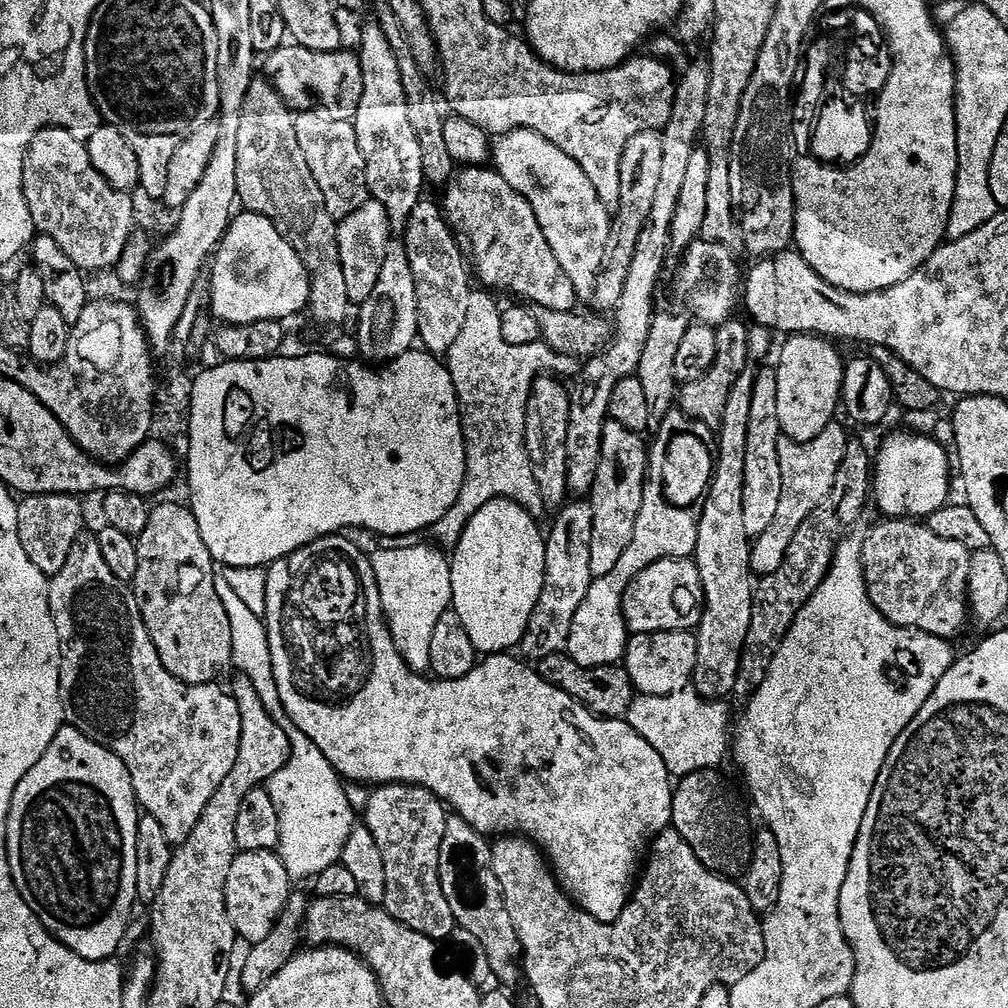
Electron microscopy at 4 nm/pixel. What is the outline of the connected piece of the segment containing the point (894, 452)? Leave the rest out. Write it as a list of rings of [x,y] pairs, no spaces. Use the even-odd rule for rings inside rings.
[[[916,430],[896,432],[884,440],[880,453],[874,456],[874,502],[884,511],[888,518],[927,518],[934,514],[934,510],[944,507],[949,503],[948,491],[952,488],[954,480],[954,464],[948,461],[948,452],[936,440],[931,440],[931,435],[921,434]]]

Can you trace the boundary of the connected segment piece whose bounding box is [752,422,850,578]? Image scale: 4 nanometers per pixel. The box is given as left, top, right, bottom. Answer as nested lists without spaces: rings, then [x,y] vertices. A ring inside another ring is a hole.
[[[833,422],[810,442],[798,442],[788,436],[781,435],[778,442],[778,458],[782,462],[782,498],[778,502],[778,515],[774,522],[762,530],[760,536],[752,542],[752,571],[763,578],[774,574],[782,562],[786,562],[786,550],[790,550],[790,542],[794,542],[794,534],[798,534],[798,526],[814,514],[814,510],[830,494],[834,486],[834,478],[838,474],[838,466],[842,462],[842,454],[846,454],[846,446],[850,436],[844,433],[839,422]]]

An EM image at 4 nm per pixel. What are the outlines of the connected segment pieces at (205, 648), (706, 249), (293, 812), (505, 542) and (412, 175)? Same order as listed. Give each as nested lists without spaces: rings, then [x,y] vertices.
[[[160,504],[153,507],[149,514],[149,522],[146,528],[142,530],[140,536],[135,541],[138,554],[138,570],[134,579],[134,591],[140,609],[142,610],[142,618],[148,627],[150,638],[154,642],[154,646],[158,650],[158,654],[162,658],[162,662],[166,666],[166,670],[170,670],[182,682],[187,684],[210,684],[219,681],[220,675],[224,672],[224,667],[227,664],[233,663],[232,659],[232,639],[230,638],[230,618],[227,617],[226,606],[223,604],[223,599],[219,596],[218,590],[215,588],[215,574],[217,572],[217,565],[212,559],[210,550],[206,546],[206,542],[202,540],[202,530],[198,530],[198,522],[194,518],[191,507],[180,504]]]
[[[697,238],[683,249],[684,261],[680,264],[680,292],[692,307],[691,315],[699,323],[719,326],[733,319],[736,308],[736,287],[740,284],[740,268],[732,252],[724,244]]]
[[[296,730],[291,733],[292,753],[282,766],[268,780],[266,785],[270,798],[274,798],[274,806],[278,806],[278,818],[280,819],[280,847],[278,855],[280,861],[286,866],[289,877],[293,881],[315,878],[326,870],[326,866],[334,866],[341,863],[344,858],[344,847],[350,838],[352,829],[357,827],[358,812],[353,808],[348,797],[349,789],[339,772],[318,750],[318,746],[306,733]]]
[[[491,500],[470,518],[466,530],[462,534],[460,541],[450,556],[452,565],[452,608],[462,618],[462,626],[466,626],[466,634],[470,634],[470,642],[474,642],[477,653],[480,654],[504,654],[509,650],[515,649],[519,645],[520,639],[526,634],[526,626],[530,622],[530,614],[534,614],[534,606],[538,606],[538,598],[542,594],[542,586],[546,578],[546,536],[538,525],[537,517],[531,516],[528,509],[524,508],[516,500]]]
[[[379,23],[372,25],[360,36],[358,47],[364,89],[362,102],[356,107],[354,123],[358,134],[358,146],[362,146],[362,158],[366,162],[366,178],[371,199],[382,202],[388,212],[388,221],[393,233],[403,233],[414,208],[421,202],[426,181],[422,170],[422,150],[418,147],[418,138],[414,134],[414,126],[410,126],[410,110],[406,108],[406,90],[402,88],[402,74],[398,70],[398,58],[390,46],[386,34]]]

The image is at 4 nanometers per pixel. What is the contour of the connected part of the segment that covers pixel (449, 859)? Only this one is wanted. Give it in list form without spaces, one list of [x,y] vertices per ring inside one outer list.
[[[457,814],[449,815],[446,822],[446,834],[442,838],[440,851],[440,881],[442,894],[446,894],[450,910],[454,910],[457,925],[482,942],[490,958],[493,977],[501,985],[512,986],[522,976],[521,969],[519,972],[512,965],[516,959],[521,959],[522,949],[510,910],[504,901],[500,879],[492,865],[492,844],[484,833],[474,830],[470,822]]]

